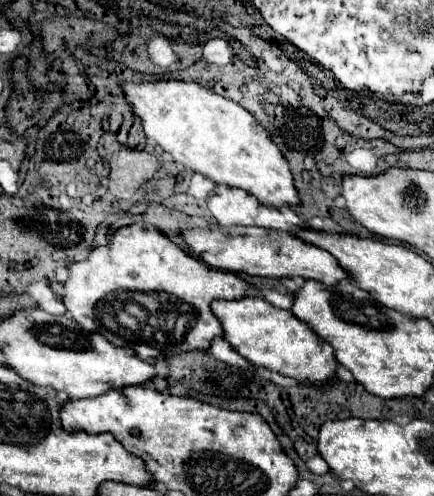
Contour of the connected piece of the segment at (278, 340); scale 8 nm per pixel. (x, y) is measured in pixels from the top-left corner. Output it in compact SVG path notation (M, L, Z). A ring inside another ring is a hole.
M244 296L236 300L214 300L212 312L220 320L224 330L224 340L244 356L254 366L264 366L268 370L280 372L282 376L294 376L300 380L310 380L314 386L326 384L328 378L334 378L338 366L334 350L324 342L314 330L302 320L298 320L290 310L276 308L258 296Z

